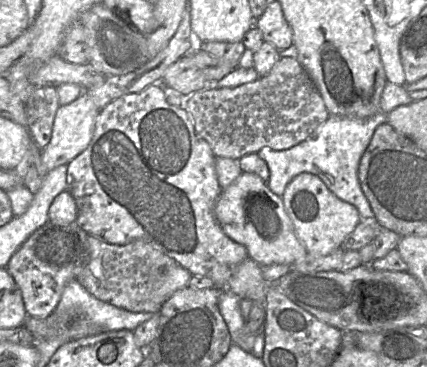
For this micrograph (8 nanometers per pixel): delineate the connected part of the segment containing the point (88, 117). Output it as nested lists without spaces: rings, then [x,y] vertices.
[[[84,91],[70,104],[58,108],[51,140],[41,151],[41,160],[47,172],[60,165],[68,165],[88,147],[93,137],[95,123],[100,111],[87,91]]]

